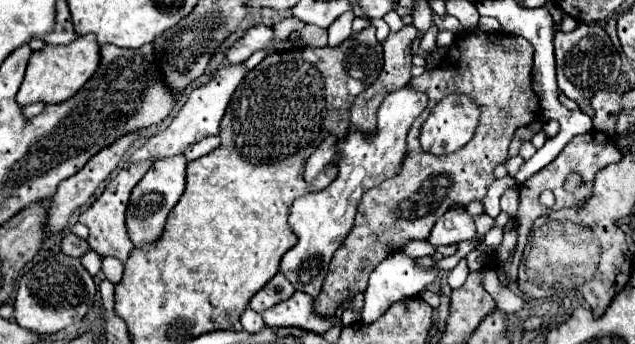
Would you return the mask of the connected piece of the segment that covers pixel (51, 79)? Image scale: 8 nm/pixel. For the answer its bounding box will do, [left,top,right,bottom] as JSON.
[16,34,100,106]

